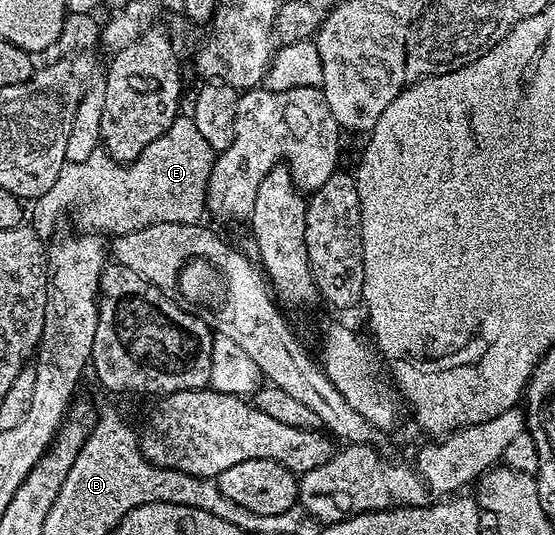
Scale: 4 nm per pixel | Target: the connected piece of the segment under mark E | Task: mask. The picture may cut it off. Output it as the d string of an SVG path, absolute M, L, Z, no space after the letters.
M179 115L178 119L172 122L172 126L168 126L168 130L164 134L160 134L160 138L156 138L156 142L152 142L146 147L135 160L129 161L129 164L125 164L112 159L109 152L102 147L94 149L92 154L80 164L71 164L69 162L62 165L60 172L56 176L55 185L48 193L42 195L40 199L33 201L32 208L32 221L30 221L31 227L35 231L42 232L44 228L52 228L56 224L56 220L64 215L66 212L73 212L78 216L79 220L90 226L91 231L101 232L111 235L122 235L124 233L132 233L136 230L144 230L144 226L152 226L153 224L159 224L160 222L180 222L181 224L197 224L207 215L208 209L206 207L206 183L210 177L210 171L214 165L215 152L212 150L212 146L208 146L208 138L204 138L204 134L200 134L200 130L196 130L196 122L189 115Z

